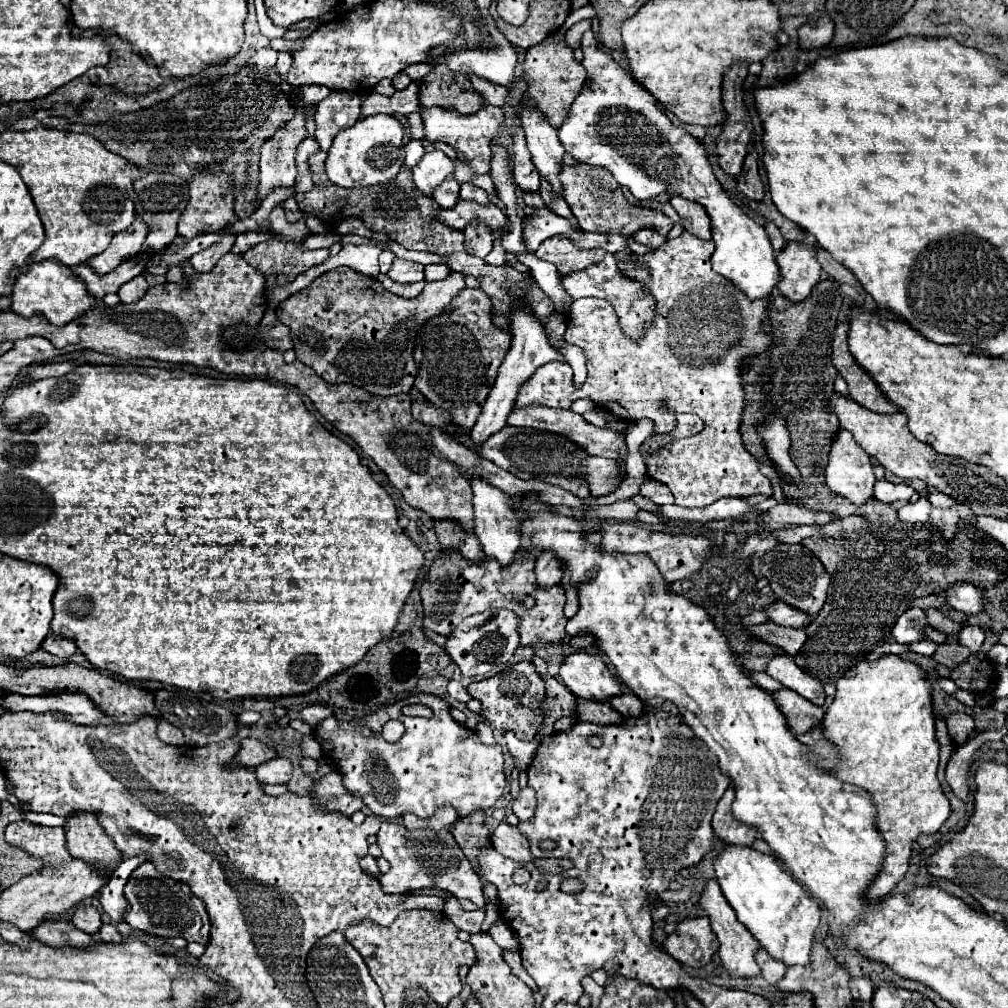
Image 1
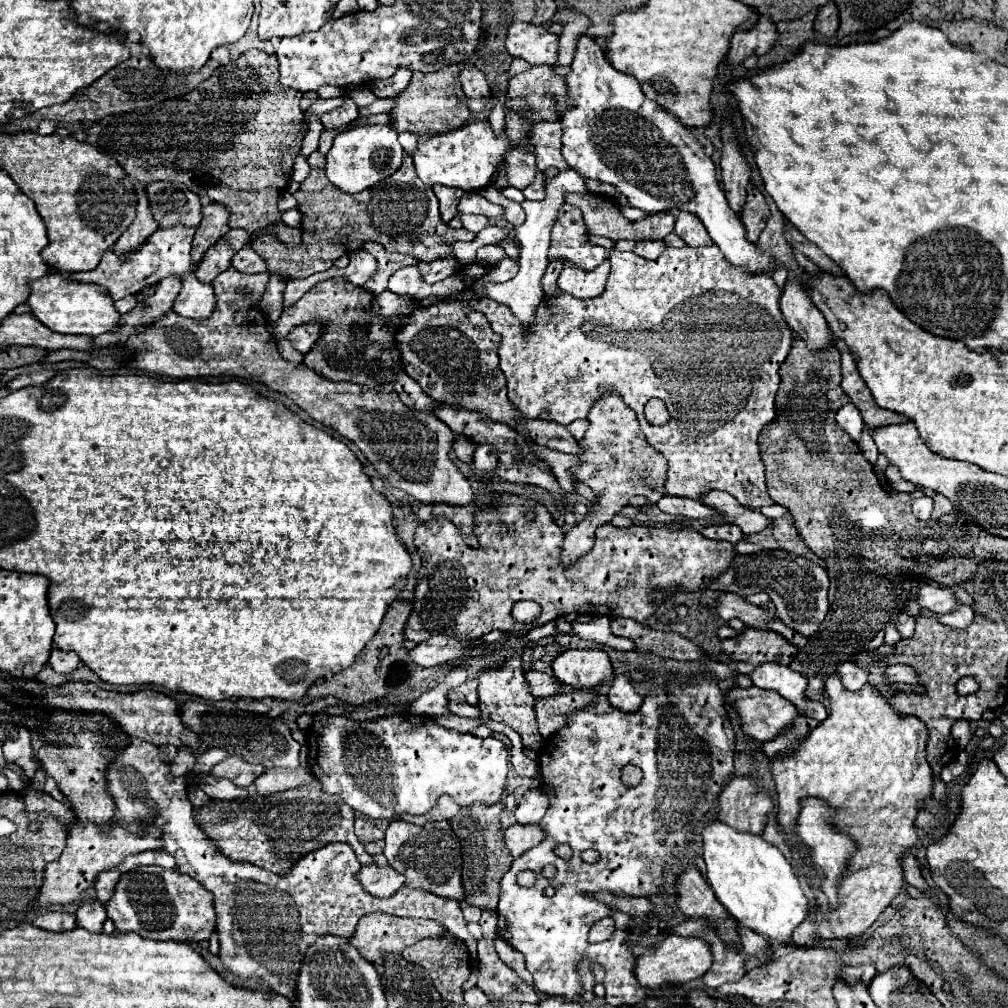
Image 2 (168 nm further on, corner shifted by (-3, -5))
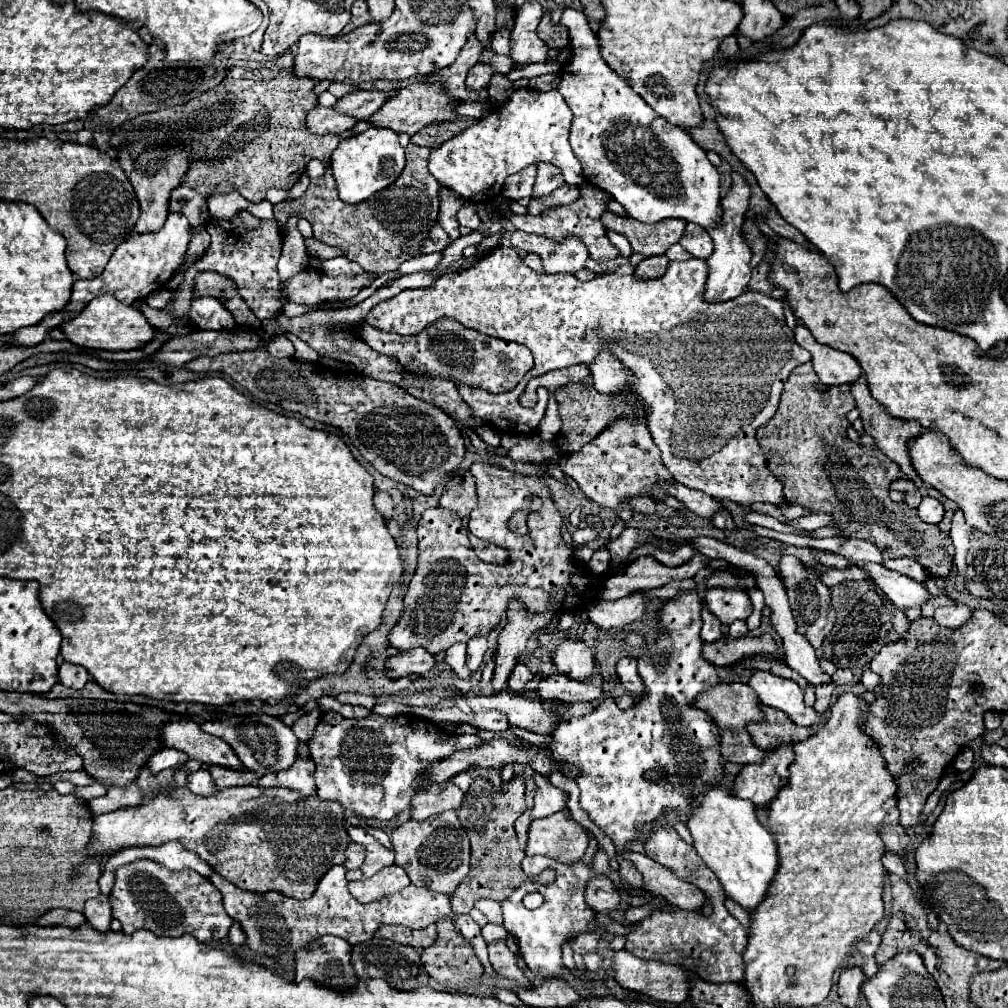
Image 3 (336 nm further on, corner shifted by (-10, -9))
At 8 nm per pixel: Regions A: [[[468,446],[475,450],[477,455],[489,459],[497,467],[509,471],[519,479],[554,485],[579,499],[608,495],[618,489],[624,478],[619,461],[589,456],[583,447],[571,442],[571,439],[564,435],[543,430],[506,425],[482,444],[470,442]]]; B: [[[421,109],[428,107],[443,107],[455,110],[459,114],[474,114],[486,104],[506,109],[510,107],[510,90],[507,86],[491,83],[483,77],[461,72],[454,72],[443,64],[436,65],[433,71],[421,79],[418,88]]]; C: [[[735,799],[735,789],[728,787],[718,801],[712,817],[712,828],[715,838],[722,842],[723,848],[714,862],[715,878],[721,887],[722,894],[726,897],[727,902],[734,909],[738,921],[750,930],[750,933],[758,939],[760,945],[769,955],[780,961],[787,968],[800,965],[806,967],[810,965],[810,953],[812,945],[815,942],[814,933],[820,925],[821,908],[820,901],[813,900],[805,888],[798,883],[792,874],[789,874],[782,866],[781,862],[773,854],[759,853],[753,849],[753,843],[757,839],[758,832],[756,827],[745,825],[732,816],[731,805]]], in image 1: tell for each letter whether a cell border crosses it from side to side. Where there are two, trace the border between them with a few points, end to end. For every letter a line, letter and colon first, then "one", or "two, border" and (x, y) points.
A: two, border (588, 456), (578, 467), (578, 473), (589, 485), (591, 495)
B: two, border (467, 75), (472, 86), (487, 103)
C: two, border (723, 846), (738, 845), (752, 847)

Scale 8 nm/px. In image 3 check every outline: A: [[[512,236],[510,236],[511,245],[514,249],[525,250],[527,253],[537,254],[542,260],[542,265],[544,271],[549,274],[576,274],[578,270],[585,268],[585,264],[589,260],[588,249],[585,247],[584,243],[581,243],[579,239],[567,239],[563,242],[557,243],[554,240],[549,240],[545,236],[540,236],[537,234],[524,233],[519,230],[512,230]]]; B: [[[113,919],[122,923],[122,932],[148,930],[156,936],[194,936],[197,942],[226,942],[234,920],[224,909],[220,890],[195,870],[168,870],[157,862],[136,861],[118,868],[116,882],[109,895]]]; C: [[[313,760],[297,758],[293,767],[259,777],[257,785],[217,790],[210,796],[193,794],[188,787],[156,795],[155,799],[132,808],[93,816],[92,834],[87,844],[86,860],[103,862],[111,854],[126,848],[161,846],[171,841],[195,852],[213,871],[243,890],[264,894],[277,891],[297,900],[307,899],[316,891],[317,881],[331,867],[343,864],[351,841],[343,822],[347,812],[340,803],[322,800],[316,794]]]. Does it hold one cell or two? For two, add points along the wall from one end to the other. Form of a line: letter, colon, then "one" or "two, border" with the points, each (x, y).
A: one
B: one
C: two, border (256, 785), (266, 788), (274, 786), (286, 787), (297, 790), (303, 795), (315, 794)

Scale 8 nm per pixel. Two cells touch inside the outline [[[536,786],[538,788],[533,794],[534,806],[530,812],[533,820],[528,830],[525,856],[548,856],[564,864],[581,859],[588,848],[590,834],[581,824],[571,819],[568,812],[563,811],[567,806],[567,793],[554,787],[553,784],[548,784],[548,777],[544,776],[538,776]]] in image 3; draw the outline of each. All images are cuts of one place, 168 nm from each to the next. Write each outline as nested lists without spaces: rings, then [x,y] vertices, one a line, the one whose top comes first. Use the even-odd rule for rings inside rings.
[[[538,776],[536,780],[536,786],[534,795],[534,806],[530,816],[532,819],[547,818],[556,812],[561,812],[567,806],[567,793],[553,784],[548,784],[548,777]]]
[[[568,812],[533,819],[528,830],[525,856],[548,856],[564,864],[581,859],[588,848],[590,834]]]

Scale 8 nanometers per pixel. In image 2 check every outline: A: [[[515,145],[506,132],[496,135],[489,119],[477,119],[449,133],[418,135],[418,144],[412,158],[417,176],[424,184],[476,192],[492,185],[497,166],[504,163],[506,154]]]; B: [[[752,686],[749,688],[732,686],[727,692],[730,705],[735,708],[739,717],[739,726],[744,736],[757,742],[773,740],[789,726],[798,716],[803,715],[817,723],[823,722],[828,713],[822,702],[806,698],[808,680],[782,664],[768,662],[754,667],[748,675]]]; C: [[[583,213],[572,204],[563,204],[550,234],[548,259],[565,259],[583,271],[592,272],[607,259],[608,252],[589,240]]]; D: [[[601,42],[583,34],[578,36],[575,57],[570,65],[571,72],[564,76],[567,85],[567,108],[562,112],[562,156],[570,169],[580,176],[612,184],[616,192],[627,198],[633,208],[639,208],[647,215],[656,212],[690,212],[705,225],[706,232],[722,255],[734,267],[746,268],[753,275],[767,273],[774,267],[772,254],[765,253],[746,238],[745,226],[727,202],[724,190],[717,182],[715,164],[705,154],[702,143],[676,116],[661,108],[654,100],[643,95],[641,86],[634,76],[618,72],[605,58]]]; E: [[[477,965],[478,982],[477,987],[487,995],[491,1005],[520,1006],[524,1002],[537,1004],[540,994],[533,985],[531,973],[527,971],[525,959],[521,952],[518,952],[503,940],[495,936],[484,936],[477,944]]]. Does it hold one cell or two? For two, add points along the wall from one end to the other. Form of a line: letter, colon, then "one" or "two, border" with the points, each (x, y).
A: one
B: two, border (752, 686), (756, 685), (764, 689), (776, 691), (800, 714)
C: one
D: one
E: two, border (495, 937), (493, 943), (497, 955), (524, 981), (532, 985)

